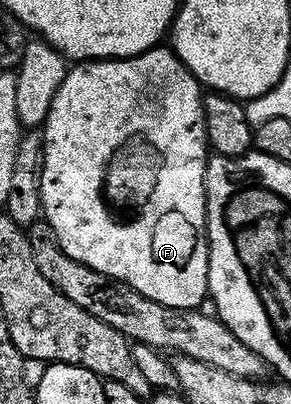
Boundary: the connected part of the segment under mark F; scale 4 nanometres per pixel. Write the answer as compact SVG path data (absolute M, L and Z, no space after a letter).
M158 45L144 51L138 55L133 55L130 59L94 59L92 61L81 61L76 65L70 66L66 70L63 81L59 85L59 89L55 89L55 97L51 101L51 109L47 113L43 124L43 150L41 153L41 210L43 212L44 222L51 225L51 229L55 233L55 237L59 241L59 245L63 249L63 253L67 253L67 257L71 257L75 261L79 261L83 265L87 265L93 271L98 271L111 279L117 279L121 283L125 283L131 289L135 289L139 293L143 293L143 297L151 297L151 301L159 301L159 305L167 305L168 307L192 307L194 309L202 306L201 302L206 302L207 292L209 290L209 282L207 281L207 273L209 272L209 236L207 234L207 224L205 222L205 165L207 162L207 140L205 137L205 109L203 106L203 88L197 82L187 69L187 65L183 65L183 61L168 46Z

